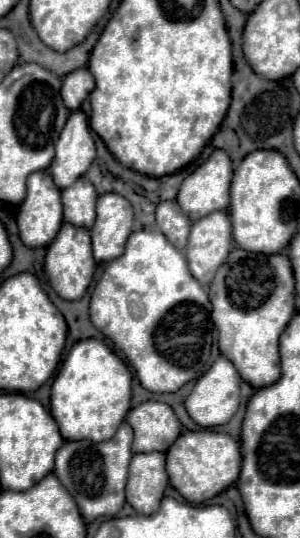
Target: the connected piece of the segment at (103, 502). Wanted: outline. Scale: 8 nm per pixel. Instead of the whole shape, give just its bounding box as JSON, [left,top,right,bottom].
[53,421,133,521]

